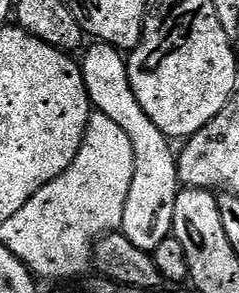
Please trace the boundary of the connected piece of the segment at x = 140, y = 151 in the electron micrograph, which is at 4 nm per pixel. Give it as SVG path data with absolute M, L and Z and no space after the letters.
M91 45L82 52L81 66L87 96L91 98L92 108L98 114L109 117L125 133L129 133L129 141L133 144L133 185L129 185L129 198L125 201L125 217L121 234L137 249L153 253L161 241L172 238L173 205L177 205L177 197L181 190L179 181L179 161L172 140L141 109L141 101L133 93L129 85L127 59L118 47Z

